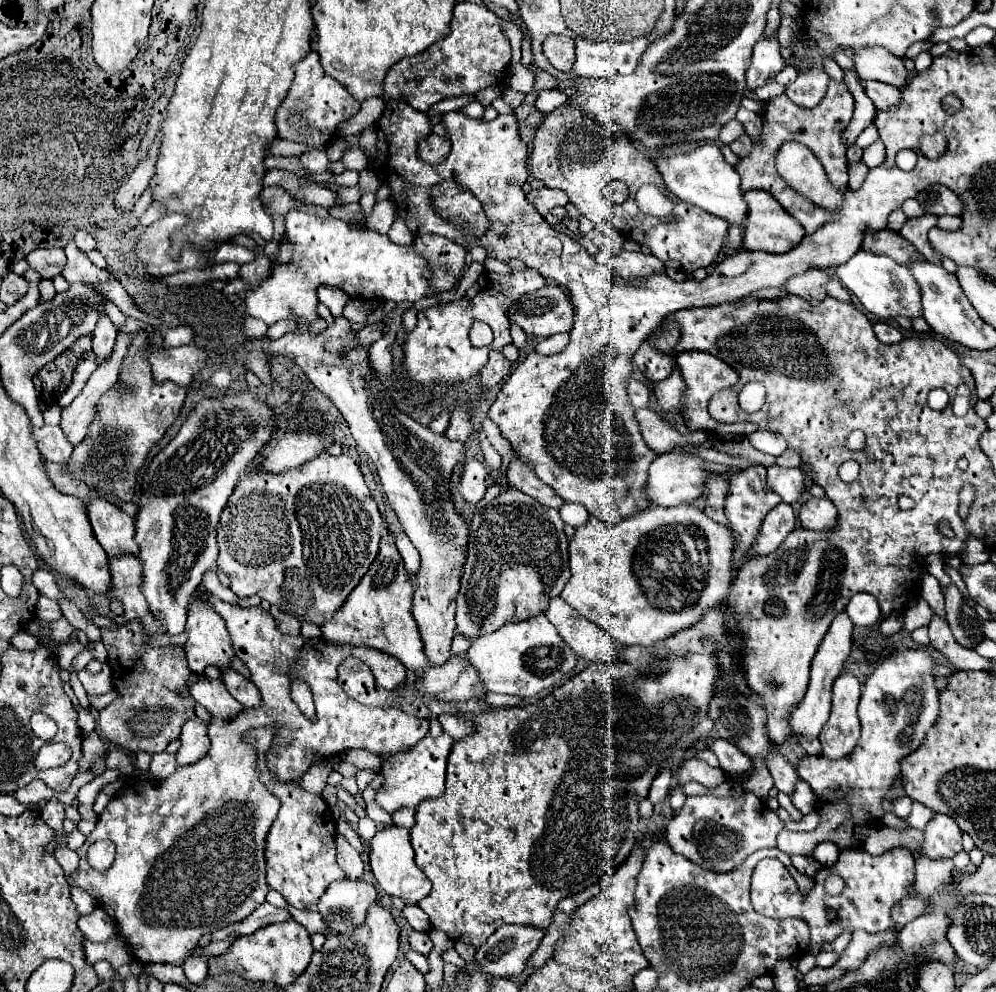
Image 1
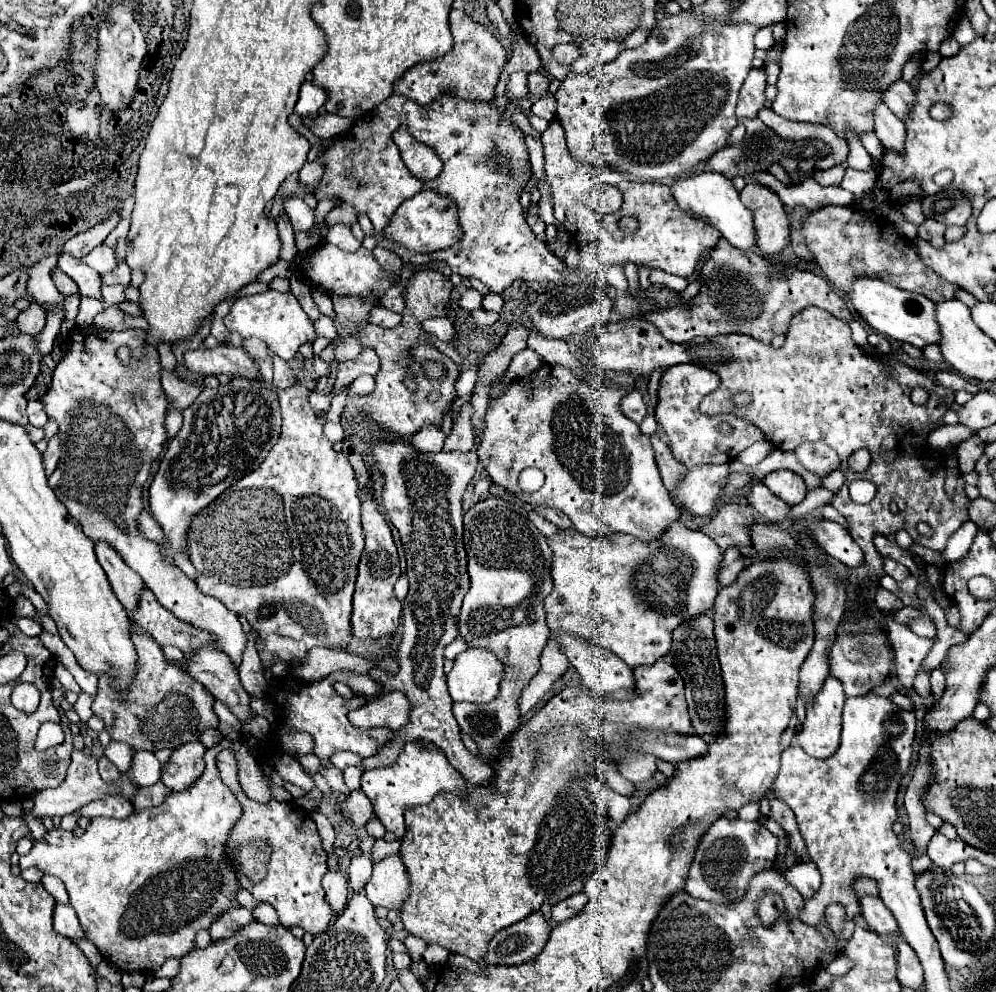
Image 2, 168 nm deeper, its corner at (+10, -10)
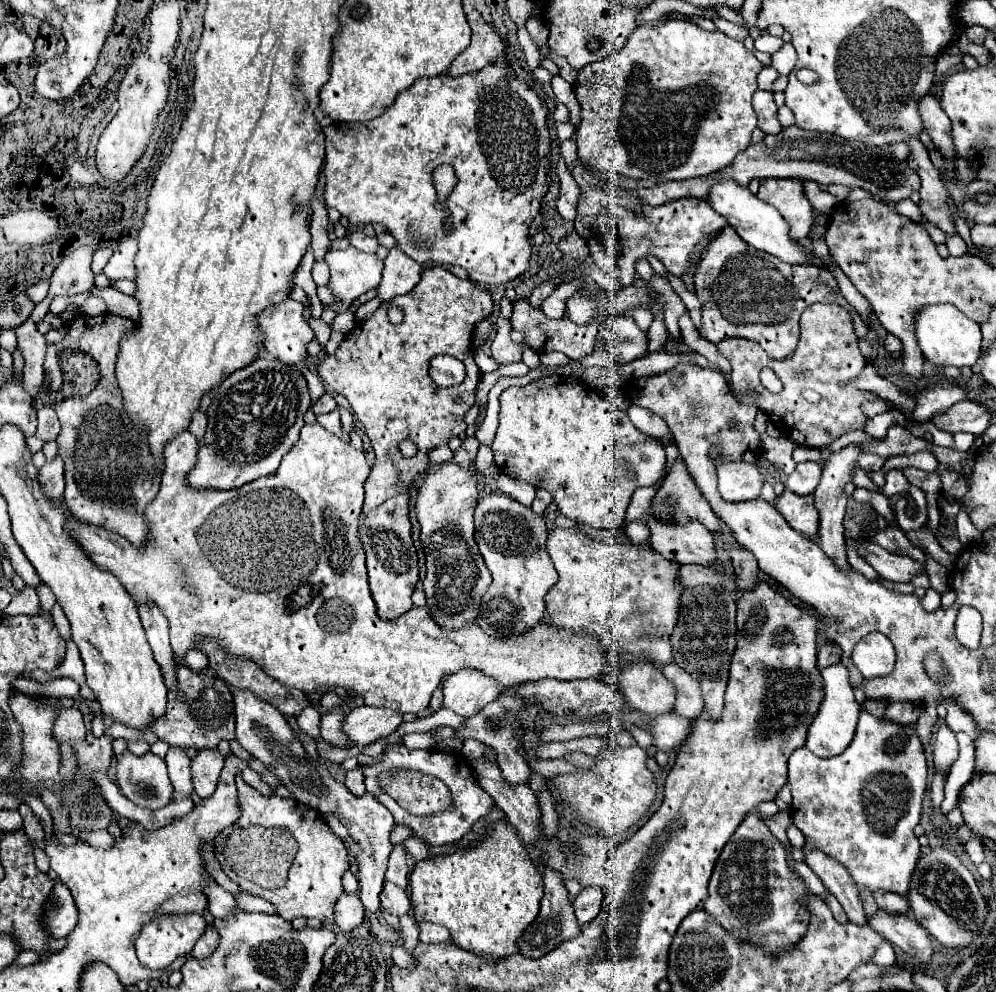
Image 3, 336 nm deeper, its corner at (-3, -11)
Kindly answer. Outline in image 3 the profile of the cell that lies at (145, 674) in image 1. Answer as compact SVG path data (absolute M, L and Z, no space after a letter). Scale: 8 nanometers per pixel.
M176 665L176 691L168 689L168 707L164 717L158 717L148 729L170 747L214 749L220 739L234 739L234 705L230 687L214 675L192 671L186 665Z

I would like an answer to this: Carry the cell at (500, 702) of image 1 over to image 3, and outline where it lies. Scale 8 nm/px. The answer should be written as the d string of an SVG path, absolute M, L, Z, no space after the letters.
M576 527L572 529L554 529L548 535L548 553L556 565L558 571L558 583L548 591L546 595L546 605L548 605L548 619L556 629L568 629L568 631L576 631L576 633L584 633L584 637L596 637L596 641L600 641L602 649L614 649L620 651L622 655L634 655L634 657L644 657L650 665L654 667L664 667L666 663L672 661L672 643L670 643L670 635L672 629L676 627L676 617L680 615L680 593L684 591L684 585L680 585L680 563L676 561L664 561L654 549L650 547L642 547L642 545L632 545L632 543L604 543L604 541L594 541L590 537L586 537L584 533L580 533Z

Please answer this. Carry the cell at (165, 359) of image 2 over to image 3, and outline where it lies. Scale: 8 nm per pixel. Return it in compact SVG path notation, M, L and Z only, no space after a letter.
M198 407L196 413L192 415L192 421L190 421L188 431L200 439L200 437L204 435L204 429L206 429L206 415L204 415L204 411L200 411L200 407Z

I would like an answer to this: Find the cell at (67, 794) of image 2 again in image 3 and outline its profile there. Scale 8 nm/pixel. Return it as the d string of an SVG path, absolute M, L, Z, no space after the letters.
M126 751L117 758L116 770L120 791L136 805L154 811L170 803L172 783L164 759L152 753L136 757Z

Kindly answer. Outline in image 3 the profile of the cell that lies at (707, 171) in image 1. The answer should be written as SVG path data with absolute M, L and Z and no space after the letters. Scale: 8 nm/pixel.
M718 181L712 185L706 201L722 217L726 217L728 223L736 229L736 233L754 249L766 251L784 263L808 263L804 249L798 243L790 241L790 237L788 237L790 225L780 217L780 213L776 213L776 209L772 205L760 201L754 193L750 193L748 187L742 187L736 181Z

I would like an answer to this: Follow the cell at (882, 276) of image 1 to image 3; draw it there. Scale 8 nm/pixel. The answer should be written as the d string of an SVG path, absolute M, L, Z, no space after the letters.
M928 305L916 311L914 333L924 357L934 365L974 365L980 355L980 325L960 313L954 305Z

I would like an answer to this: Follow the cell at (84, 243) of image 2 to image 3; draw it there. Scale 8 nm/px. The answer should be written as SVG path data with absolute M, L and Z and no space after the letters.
M80 245L80 247L70 247L60 265L52 273L52 283L46 301L50 303L56 295L76 295L76 293L86 293L94 285L94 273L90 269L94 255L94 247Z

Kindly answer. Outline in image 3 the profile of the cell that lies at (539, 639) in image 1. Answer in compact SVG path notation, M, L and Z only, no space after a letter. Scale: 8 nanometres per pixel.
M462 669L452 673L444 683L442 707L452 709L462 717L472 717L494 701L504 691L504 685L492 681L486 673L476 669Z

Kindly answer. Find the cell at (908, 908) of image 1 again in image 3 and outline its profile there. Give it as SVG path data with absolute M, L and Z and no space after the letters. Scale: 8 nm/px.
M878 891L874 895L878 907L886 913L892 913L892 915L908 915L910 909L908 909L908 901L904 897L898 897L896 893L882 893Z

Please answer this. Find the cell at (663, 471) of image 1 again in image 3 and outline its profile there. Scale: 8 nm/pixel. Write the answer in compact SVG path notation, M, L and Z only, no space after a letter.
M722 463L717 466L718 490L720 497L728 503L750 501L760 497L760 487L764 477L754 463Z

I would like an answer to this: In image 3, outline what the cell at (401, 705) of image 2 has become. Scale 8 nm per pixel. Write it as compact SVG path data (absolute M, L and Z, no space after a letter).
M354 707L344 719L344 731L352 739L352 745L370 745L386 735L394 733L402 723L402 713L378 707Z

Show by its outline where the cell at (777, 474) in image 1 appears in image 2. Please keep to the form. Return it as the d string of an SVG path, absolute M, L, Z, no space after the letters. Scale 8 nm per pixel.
M775 470L769 472L763 478L763 484L775 494L779 496L783 502L787 502L789 506L799 504L805 494L807 494L807 486L803 482L803 478L791 470Z

